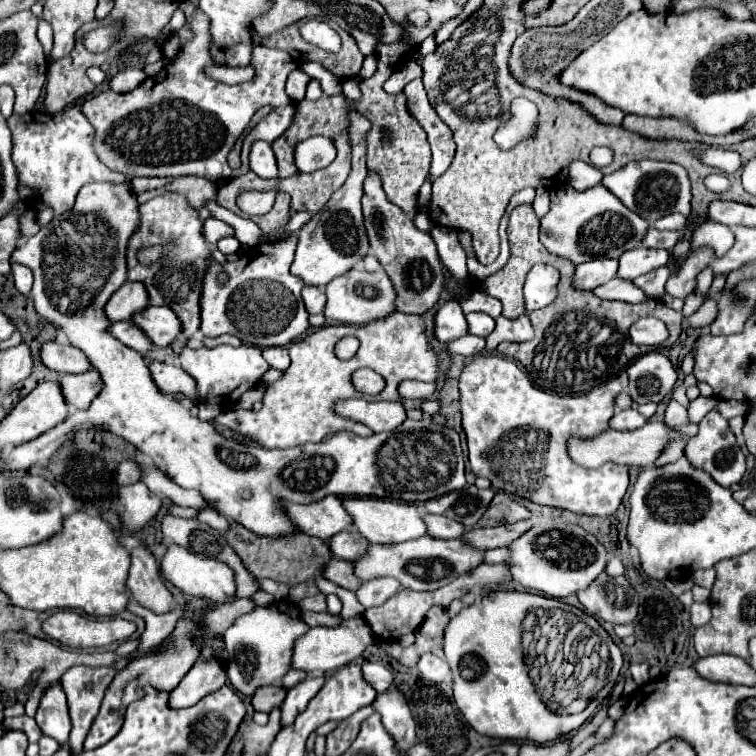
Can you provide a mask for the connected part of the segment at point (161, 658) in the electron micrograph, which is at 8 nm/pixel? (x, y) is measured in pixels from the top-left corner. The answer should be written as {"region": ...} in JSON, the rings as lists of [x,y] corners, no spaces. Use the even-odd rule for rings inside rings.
{"region":[[[188,618],[178,620],[174,634],[172,634],[172,646],[166,652],[158,652],[154,656],[144,656],[140,660],[132,660],[126,664],[126,668],[122,668],[116,678],[112,680],[112,684],[108,686],[102,706],[100,706],[100,714],[96,716],[86,740],[84,740],[84,750],[92,750],[98,746],[104,746],[108,740],[112,740],[120,728],[122,728],[122,720],[124,720],[124,712],[128,708],[130,702],[134,700],[142,700],[148,690],[162,690],[162,692],[172,692],[180,680],[186,676],[186,672],[192,668],[192,664],[198,660],[198,642],[200,642],[200,630],[194,622],[190,622]]]}

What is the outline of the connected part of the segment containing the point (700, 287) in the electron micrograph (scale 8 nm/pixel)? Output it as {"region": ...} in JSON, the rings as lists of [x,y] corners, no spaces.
{"region":[[[704,268],[704,272],[700,272],[700,274],[698,274],[696,290],[698,290],[698,292],[702,292],[702,294],[706,294],[706,292],[708,292],[708,288],[710,288],[710,284],[712,284],[712,278],[714,278],[712,268]]]}

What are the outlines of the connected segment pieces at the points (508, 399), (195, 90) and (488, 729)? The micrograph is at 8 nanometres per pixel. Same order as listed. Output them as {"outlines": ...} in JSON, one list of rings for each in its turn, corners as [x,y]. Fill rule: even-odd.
{"outlines":[[[[478,354],[472,358],[470,364],[464,366],[460,374],[460,406],[462,406],[462,428],[468,438],[468,460],[470,468],[476,476],[488,478],[494,490],[504,490],[508,494],[528,498],[530,502],[570,510],[576,514],[586,516],[612,516],[628,486],[630,486],[630,472],[628,466],[620,466],[614,462],[606,462],[600,468],[588,470],[576,464],[568,454],[568,440],[572,436],[588,440],[596,434],[602,434],[610,428],[610,418],[614,416],[616,396],[628,386],[628,376],[622,372],[614,380],[606,382],[600,388],[594,388],[588,394],[580,396],[558,396],[548,394],[536,388],[530,378],[508,358],[492,356],[492,354]]],[[[196,8],[188,28],[194,34],[192,40],[180,48],[178,56],[168,62],[156,78],[146,78],[136,90],[126,94],[112,90],[100,92],[82,104],[84,116],[94,126],[94,152],[110,170],[122,172],[128,178],[202,176],[212,182],[236,178],[250,171],[249,154],[253,142],[274,142],[288,128],[288,122],[292,122],[294,102],[284,92],[286,76],[294,70],[294,60],[288,52],[254,46],[250,60],[254,78],[250,82],[228,86],[206,76],[206,68],[216,66],[216,60],[210,54],[210,18]],[[266,104],[274,110],[245,136],[240,152],[242,166],[230,168],[226,164],[230,148],[248,126],[252,114]]],[[[494,590],[482,596],[480,604],[470,604],[462,608],[450,622],[444,632],[444,654],[454,674],[454,700],[470,722],[470,726],[484,736],[502,738],[502,740],[534,740],[536,744],[552,742],[570,730],[580,728],[596,714],[604,698],[608,698],[619,680],[623,665],[623,655],[618,646],[602,632],[600,624],[588,618],[588,626],[602,636],[602,642],[608,646],[610,655],[610,676],[600,694],[588,702],[588,706],[580,714],[554,714],[545,704],[536,698],[536,690],[532,690],[532,682],[528,676],[522,642],[520,642],[520,618],[524,618],[524,610],[532,610],[532,606],[564,606],[564,602],[556,598],[546,598],[530,592],[516,590]]]]}

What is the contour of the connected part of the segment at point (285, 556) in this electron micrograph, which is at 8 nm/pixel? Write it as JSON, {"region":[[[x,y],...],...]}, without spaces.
{"region":[[[232,522],[230,528],[222,536],[234,548],[234,552],[240,556],[246,570],[258,580],[270,578],[270,580],[284,582],[284,584],[308,582],[308,580],[316,578],[318,572],[322,570],[322,566],[332,558],[328,542],[306,536],[306,534],[288,534],[288,536],[278,536],[278,538],[270,538],[270,536],[266,538],[266,536],[258,536],[258,534],[250,532],[242,524]]]}

